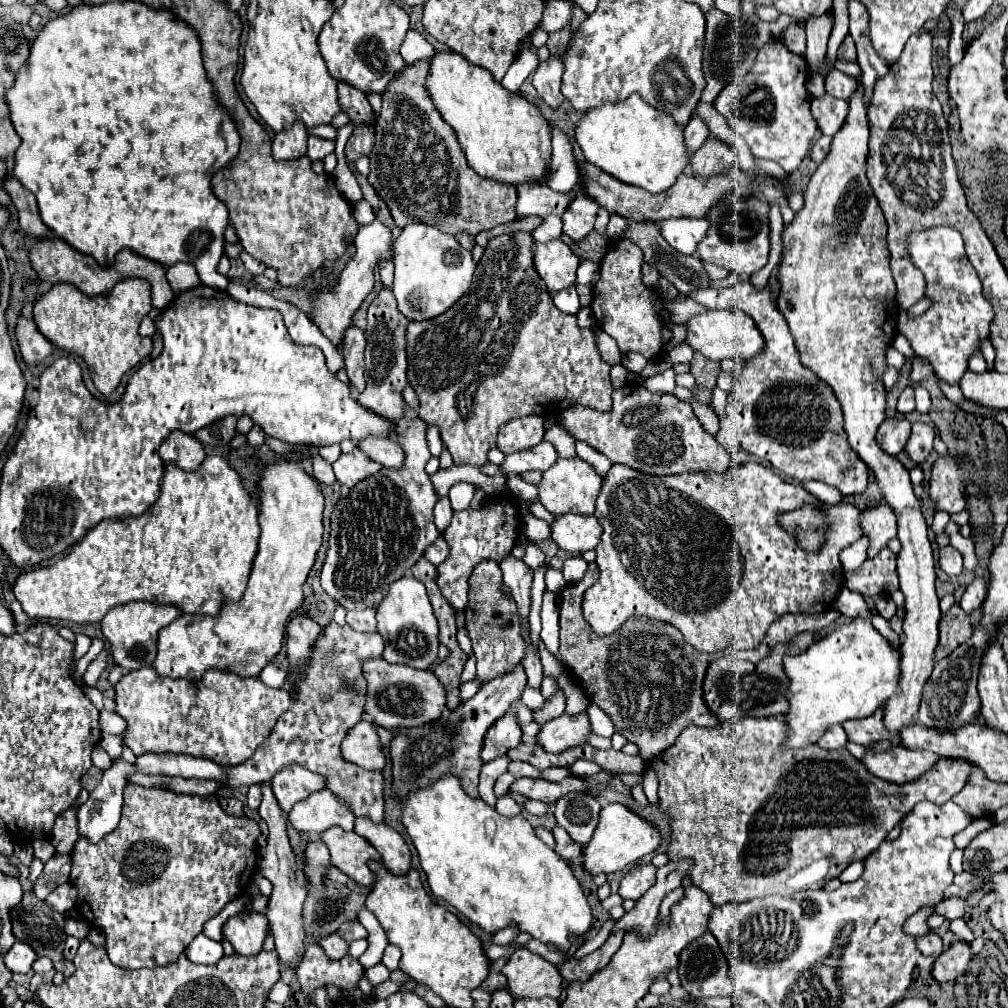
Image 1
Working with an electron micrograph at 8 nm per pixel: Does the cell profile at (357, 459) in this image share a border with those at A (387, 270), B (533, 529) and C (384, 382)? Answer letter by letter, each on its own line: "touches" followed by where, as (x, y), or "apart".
A: apart
B: apart
C: apart

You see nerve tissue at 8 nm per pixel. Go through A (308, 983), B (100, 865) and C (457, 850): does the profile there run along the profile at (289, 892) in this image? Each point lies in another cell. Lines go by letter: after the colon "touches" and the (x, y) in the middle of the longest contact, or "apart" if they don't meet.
A: touches (301, 958)
B: touches (258, 859)
C: apart

